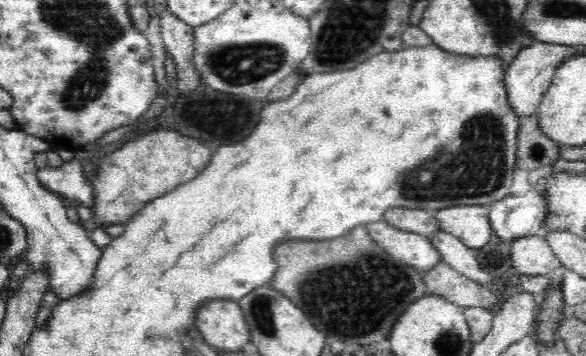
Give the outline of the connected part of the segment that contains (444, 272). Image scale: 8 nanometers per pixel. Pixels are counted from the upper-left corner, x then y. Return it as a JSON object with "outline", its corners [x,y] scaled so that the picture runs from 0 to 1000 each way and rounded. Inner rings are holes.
{"outline":[[[751,736],[737,758],[720,764],[720,775],[727,815],[734,809],[737,826],[758,834],[785,865],[824,865],[840,876],[850,851],[850,837],[833,803],[802,787],[765,739]]]}

